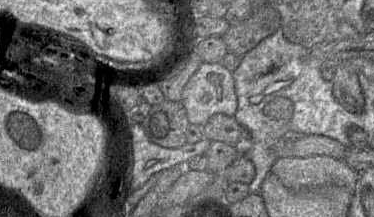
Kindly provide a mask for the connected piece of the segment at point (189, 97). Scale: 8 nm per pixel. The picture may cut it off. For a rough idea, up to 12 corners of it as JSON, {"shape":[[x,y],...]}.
{"shape":[[202,62],[181,103],[197,126],[215,114],[234,117],[232,73]]}

